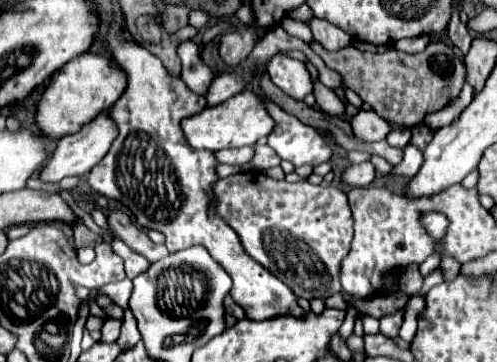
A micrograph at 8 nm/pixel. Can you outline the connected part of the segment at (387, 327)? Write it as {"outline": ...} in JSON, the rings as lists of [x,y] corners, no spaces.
{"outline":[[[396,311],[392,315],[380,317],[380,333],[386,337],[398,337],[398,329],[402,325],[402,319],[404,319],[404,311]]]}

